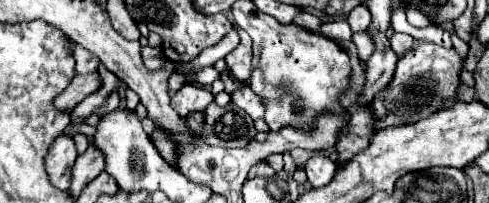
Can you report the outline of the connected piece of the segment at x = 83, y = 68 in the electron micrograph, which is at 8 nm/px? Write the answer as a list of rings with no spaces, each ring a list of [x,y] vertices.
[[[73,45],[73,53],[75,53],[75,61],[77,61],[77,65],[75,65],[77,73],[87,75],[87,73],[99,69],[99,65],[101,65],[99,57],[95,57],[93,53],[89,53],[87,49],[83,49],[79,45]]]

